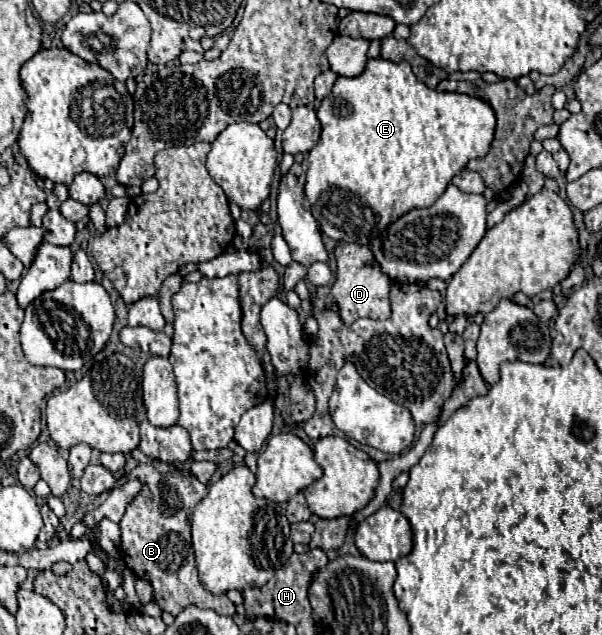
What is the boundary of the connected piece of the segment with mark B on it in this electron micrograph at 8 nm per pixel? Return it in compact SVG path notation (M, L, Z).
M153 462L153 464L141 464L139 468L141 478L145 480L145 488L139 492L139 496L127 506L127 512L123 520L119 522L121 526L121 554L125 564L137 574L141 580L149 580L153 586L153 598L159 604L161 610L177 616L183 608L189 604L195 604L197 608L209 608L215 610L223 616L233 616L235 606L225 594L211 594L203 588L197 568L195 568L195 556L191 548L191 524L189 524L189 514L197 502L201 502L207 496L207 486L201 484L195 476L189 474L189 468L177 468L171 464L163 462Z

